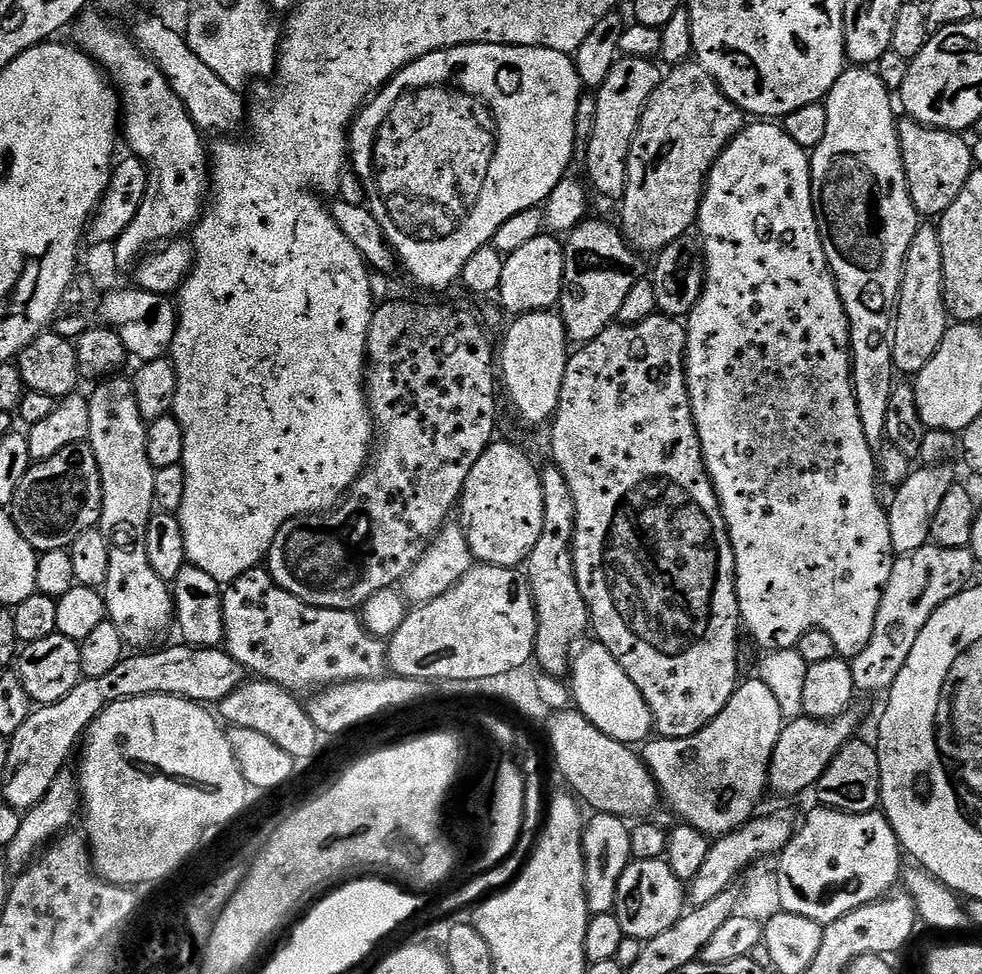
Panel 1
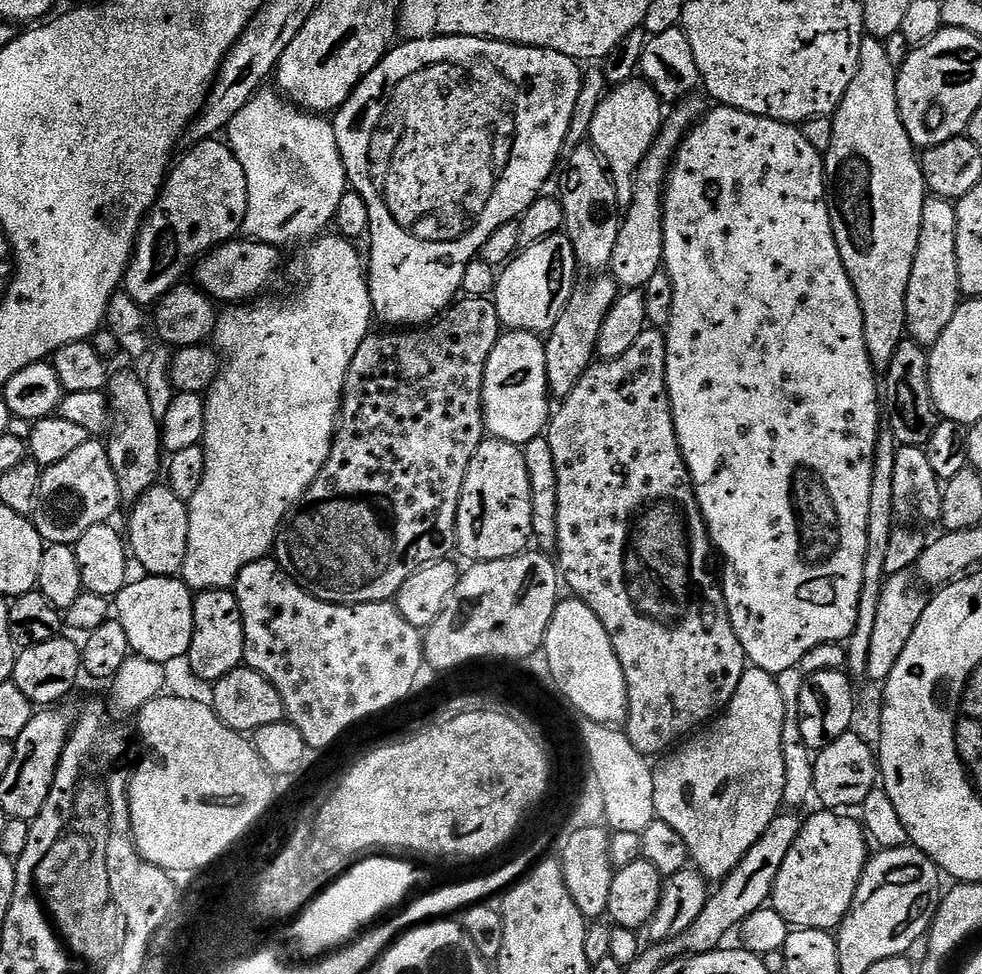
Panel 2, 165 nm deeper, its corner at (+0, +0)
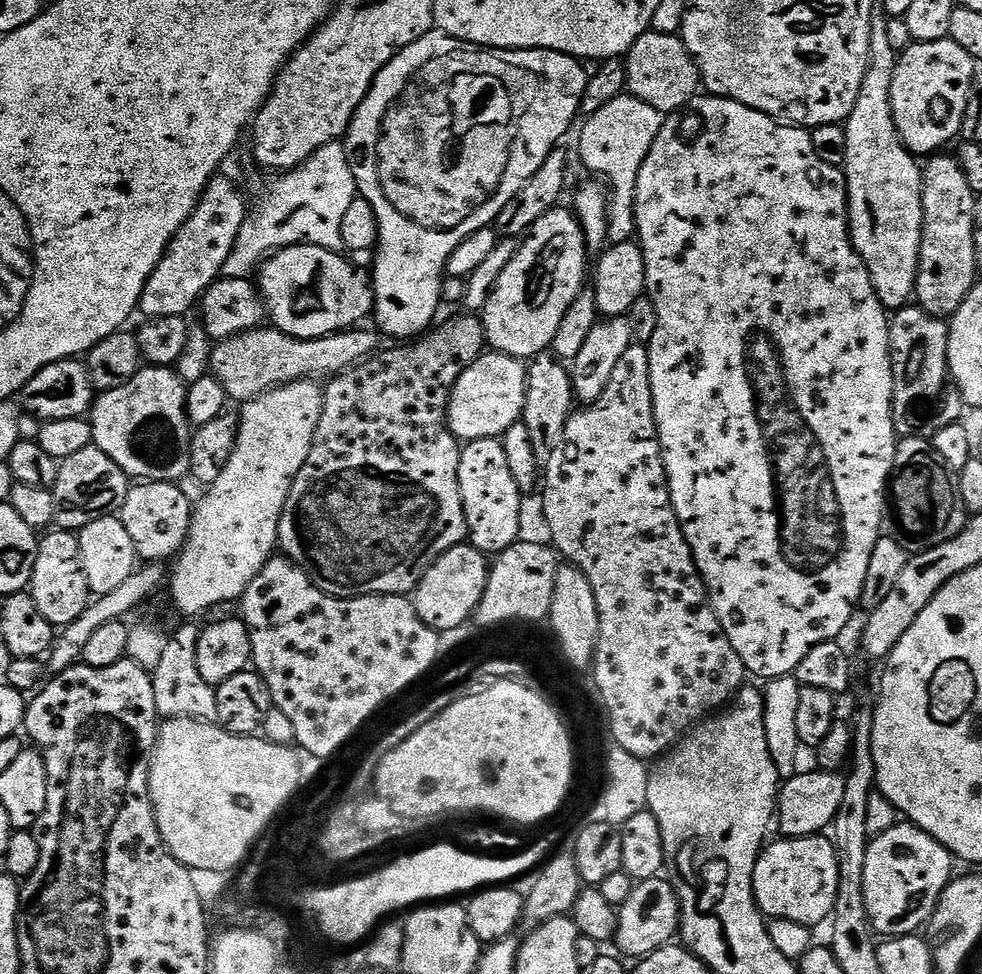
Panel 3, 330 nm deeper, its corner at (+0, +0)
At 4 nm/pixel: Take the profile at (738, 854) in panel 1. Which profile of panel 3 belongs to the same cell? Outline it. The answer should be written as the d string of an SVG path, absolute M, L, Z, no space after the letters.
M664 879L639 881L626 903L619 905L614 944L621 948L619 951L625 957L643 958L677 939L680 930L680 894L675 883L672 885Z

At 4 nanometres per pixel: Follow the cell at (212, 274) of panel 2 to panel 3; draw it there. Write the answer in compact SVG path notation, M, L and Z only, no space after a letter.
M295 244L273 252L263 261L259 269L258 287L264 297L267 315L279 332L285 332L296 340L317 340L323 336L333 336L336 332L355 329L364 319L373 315L373 290L369 273L355 268L347 255L331 252L313 244Z

